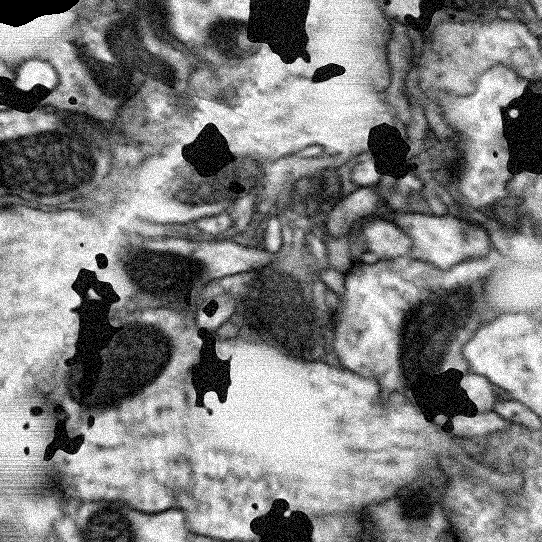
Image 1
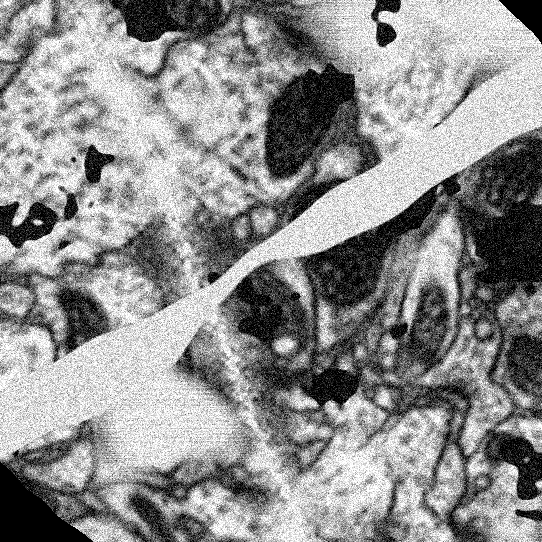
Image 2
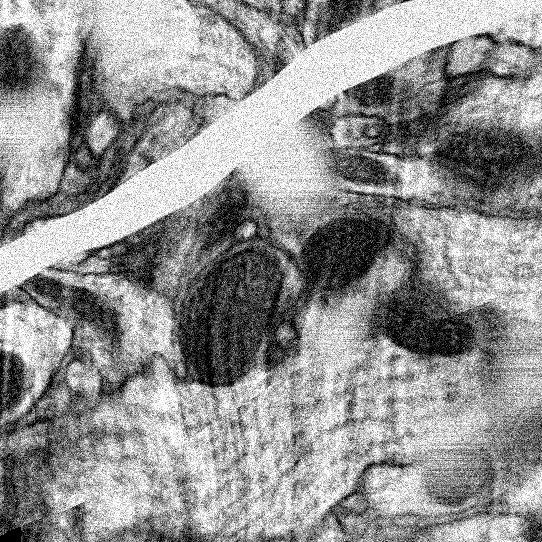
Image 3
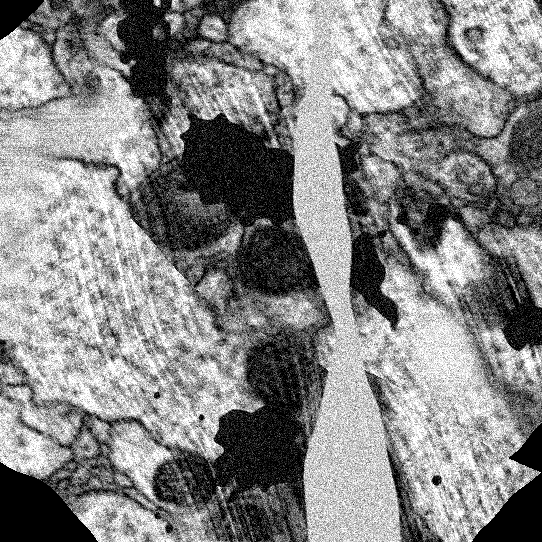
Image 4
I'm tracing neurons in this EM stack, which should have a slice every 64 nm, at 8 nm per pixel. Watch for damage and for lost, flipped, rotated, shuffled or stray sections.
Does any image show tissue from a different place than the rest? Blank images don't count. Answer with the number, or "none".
none

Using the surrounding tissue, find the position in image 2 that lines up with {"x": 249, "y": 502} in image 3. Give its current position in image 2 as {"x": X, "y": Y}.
{"x": 12, "y": 143}

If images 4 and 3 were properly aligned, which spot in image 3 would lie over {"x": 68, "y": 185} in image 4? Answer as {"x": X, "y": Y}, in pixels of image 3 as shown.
{"x": 123, "y": 409}

